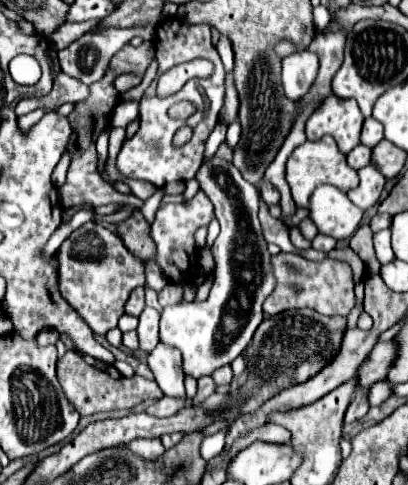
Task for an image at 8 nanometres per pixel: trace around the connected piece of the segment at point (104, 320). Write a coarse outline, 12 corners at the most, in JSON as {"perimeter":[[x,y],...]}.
{"perimeter":[[88,222],[62,242],[60,294],[94,334],[116,328],[144,262]]}

